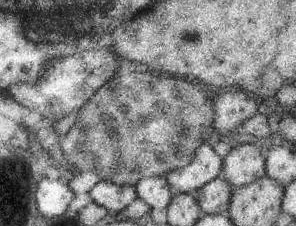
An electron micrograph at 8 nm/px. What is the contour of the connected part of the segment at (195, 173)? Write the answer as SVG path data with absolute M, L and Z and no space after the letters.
M210 142L199 145L191 162L182 169L169 172L166 176L168 186L180 193L193 194L209 180L220 176L223 160L213 151Z

